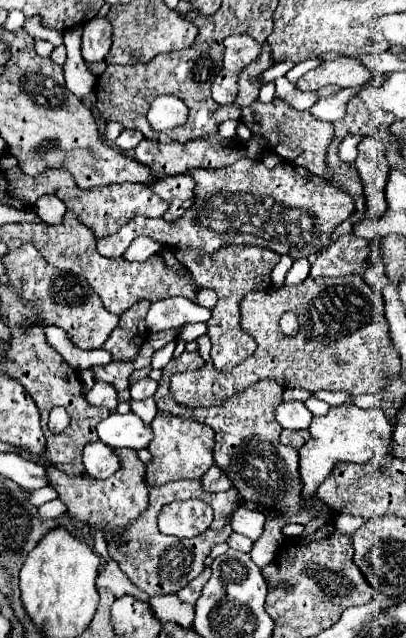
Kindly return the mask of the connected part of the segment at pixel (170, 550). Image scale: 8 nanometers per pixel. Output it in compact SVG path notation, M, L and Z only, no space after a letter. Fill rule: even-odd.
M176 480L176 482L170 482L160 488L148 488L148 492L150 492L148 512L142 512L142 516L138 516L138 520L130 522L124 530L124 544L120 548L112 546L112 550L108 550L108 552L110 552L112 560L118 562L120 570L132 580L132 584L136 584L148 596L176 594L180 588L184 588L190 580L194 580L204 570L204 558L210 554L210 548L218 542L226 542L228 536L232 534L230 516L232 516L234 508L240 506L240 496L238 496L238 492L234 492L234 488L230 488L228 492L222 492L222 494L202 492L200 480ZM170 490L174 490L174 494L170 494ZM190 498L200 498L214 508L212 526L204 534L190 538L190 540L166 538L158 530L157 519L160 508L168 502L190 500Z

